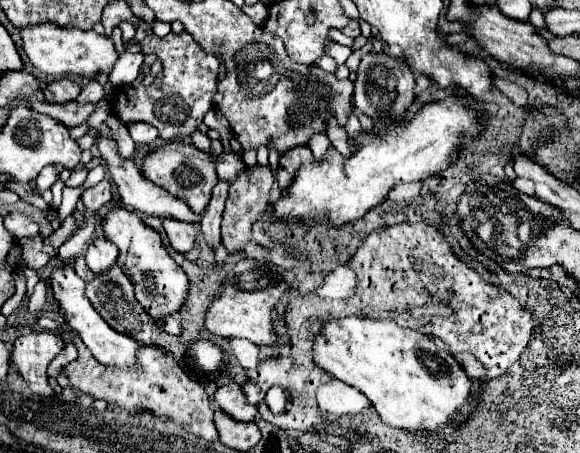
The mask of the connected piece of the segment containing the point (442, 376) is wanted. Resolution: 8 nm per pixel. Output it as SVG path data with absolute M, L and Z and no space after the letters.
M341 317L323 323L323 331L319 331L313 341L313 361L335 379L359 389L371 401L383 423L407 431L425 429L443 437L445 427L453 423L453 415L469 401L471 393L471 381L455 357L445 349L439 349L433 337L403 329L393 319Z

